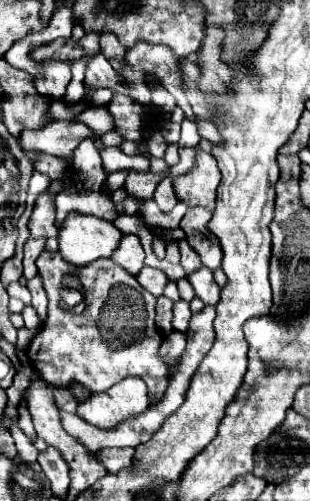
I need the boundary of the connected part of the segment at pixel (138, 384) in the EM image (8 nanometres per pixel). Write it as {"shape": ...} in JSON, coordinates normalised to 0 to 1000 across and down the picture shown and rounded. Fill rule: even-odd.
{"shape":[[[410,752],[384,760],[377,768],[365,768],[358,776],[339,782],[300,784],[271,802],[255,802],[248,812],[248,828],[284,844],[313,852],[365,852],[371,844],[448,828],[455,820],[468,820],[481,812],[481,784],[474,784],[474,768],[452,752]]]}

